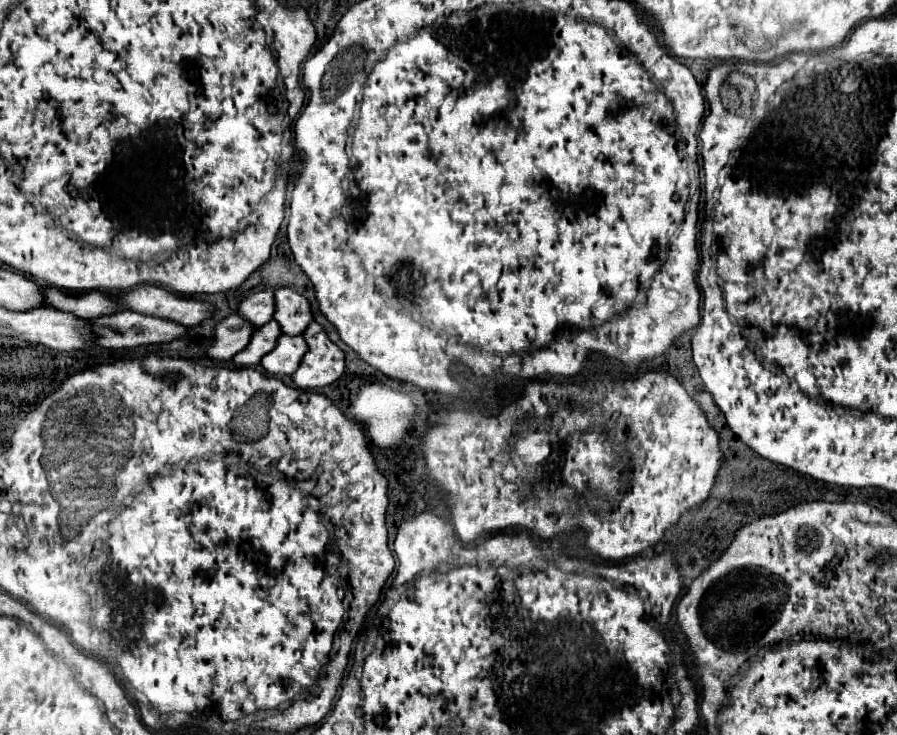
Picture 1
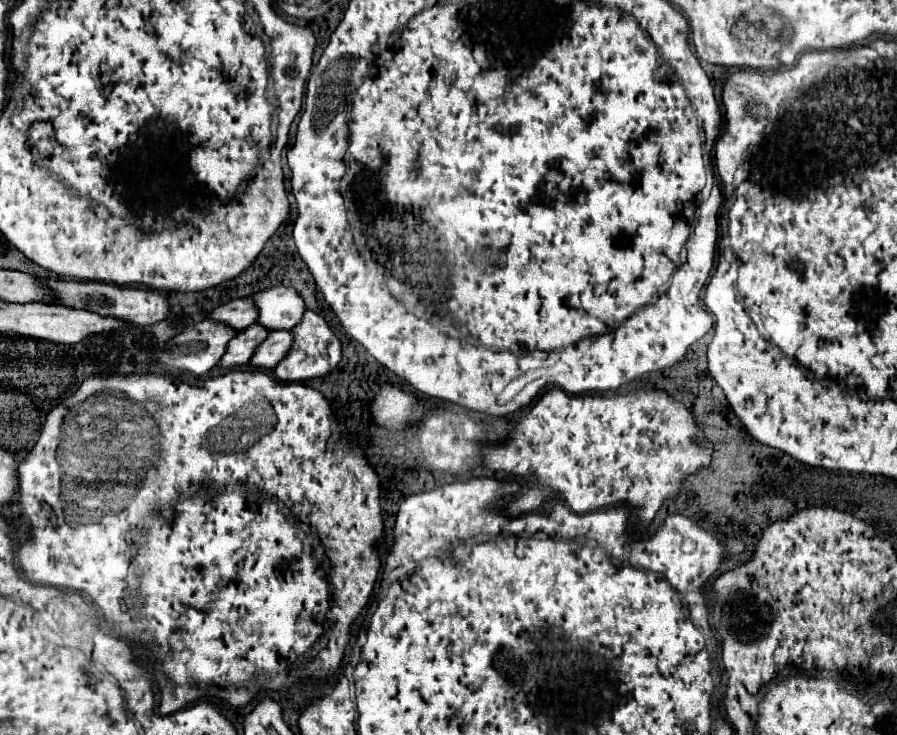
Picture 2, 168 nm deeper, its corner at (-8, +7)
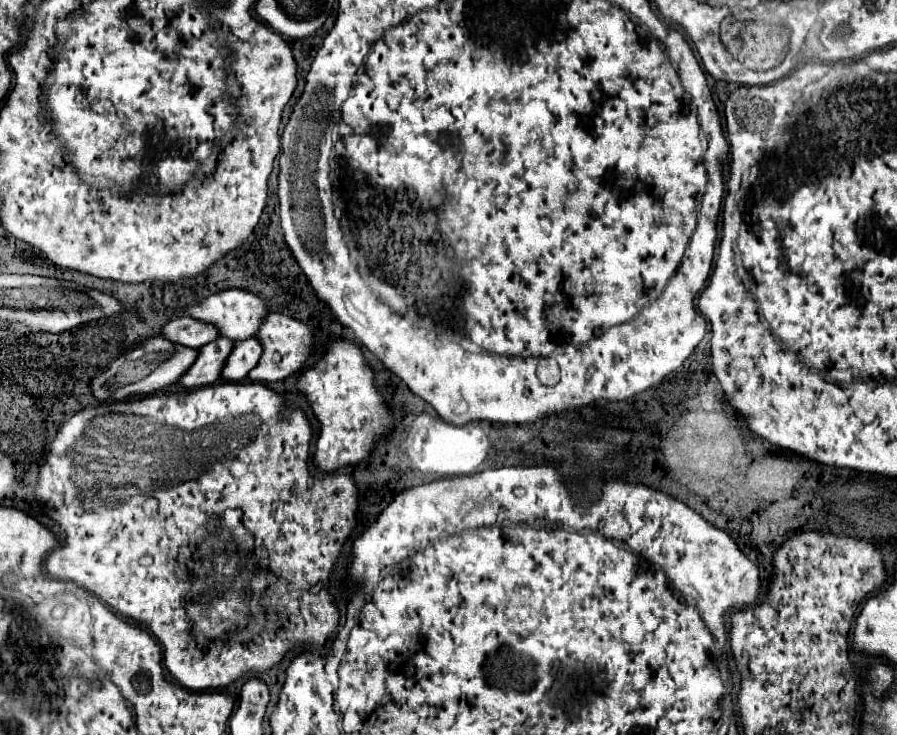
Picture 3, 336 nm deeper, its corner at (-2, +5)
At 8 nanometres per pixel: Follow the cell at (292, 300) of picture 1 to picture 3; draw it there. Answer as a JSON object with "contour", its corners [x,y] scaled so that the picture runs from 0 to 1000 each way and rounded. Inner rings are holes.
{"contour":[[[254,393],[254,396],[245,396],[241,401],[234,401],[232,407],[227,407],[225,412],[221,412],[216,418],[207,418],[203,429],[214,429],[214,431],[241,439],[245,445],[247,459],[270,464],[270,461],[279,461],[288,453],[294,431],[299,429],[299,415],[297,415],[294,407],[290,407],[288,401],[283,401],[279,396]]]}

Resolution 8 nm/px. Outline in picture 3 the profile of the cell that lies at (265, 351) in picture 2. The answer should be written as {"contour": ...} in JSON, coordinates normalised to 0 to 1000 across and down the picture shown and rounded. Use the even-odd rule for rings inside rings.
{"contour":[[[285,459],[265,464],[259,475],[259,483],[252,491],[252,499],[247,505],[247,516],[252,518],[270,518],[276,513],[276,507],[288,497],[292,486],[292,469]]]}

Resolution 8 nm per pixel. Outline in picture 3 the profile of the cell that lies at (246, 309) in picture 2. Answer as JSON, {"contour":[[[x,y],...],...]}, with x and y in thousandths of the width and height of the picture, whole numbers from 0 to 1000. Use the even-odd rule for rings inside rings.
{"contour":[[[207,429],[207,431],[192,434],[187,442],[183,442],[181,456],[185,456],[196,467],[205,467],[207,472],[223,475],[227,467],[241,464],[241,459],[245,456],[245,448],[239,439],[214,434]]]}

